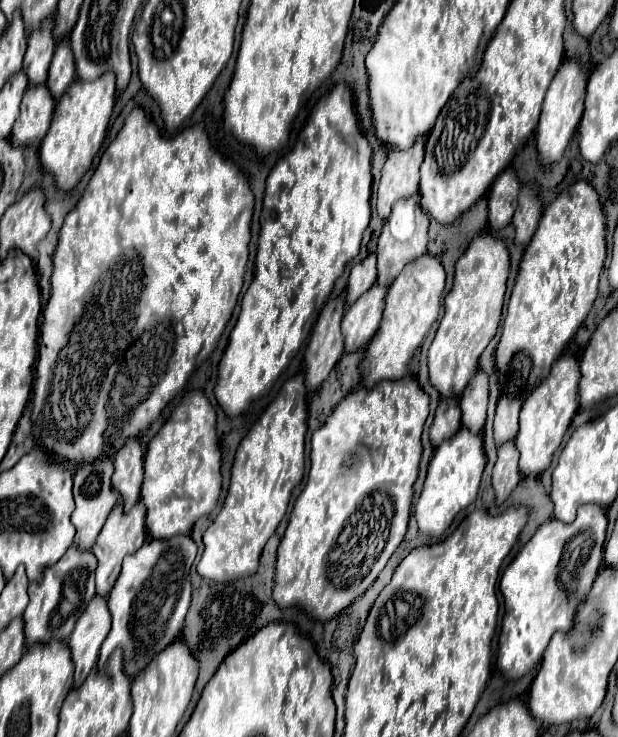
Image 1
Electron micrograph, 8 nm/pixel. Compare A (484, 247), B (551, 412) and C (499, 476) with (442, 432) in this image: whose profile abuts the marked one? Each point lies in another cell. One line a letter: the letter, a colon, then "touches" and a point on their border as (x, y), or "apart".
A: touches (451, 397)
B: apart
C: apart

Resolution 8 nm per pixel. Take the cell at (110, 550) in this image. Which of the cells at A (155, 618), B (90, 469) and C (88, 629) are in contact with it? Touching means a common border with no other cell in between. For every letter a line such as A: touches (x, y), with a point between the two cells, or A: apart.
A: touches (121, 565)
B: touches (103, 524)
C: touches (101, 596)

